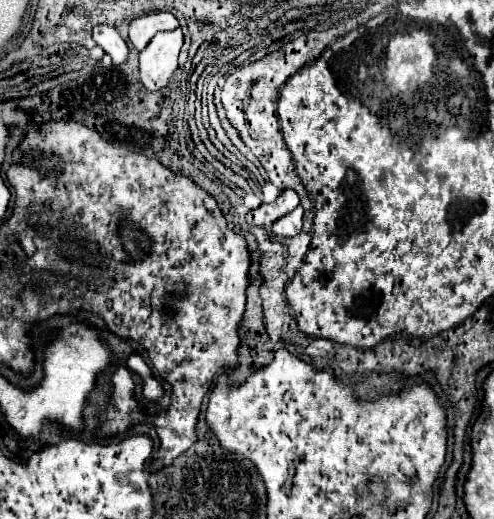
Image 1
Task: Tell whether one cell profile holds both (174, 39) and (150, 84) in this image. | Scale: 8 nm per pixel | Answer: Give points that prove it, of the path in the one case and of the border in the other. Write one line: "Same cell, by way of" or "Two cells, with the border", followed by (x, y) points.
Same cell, by way of (147, 79)

